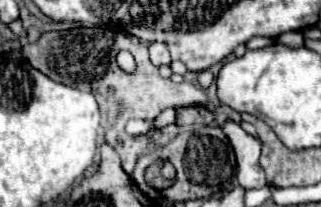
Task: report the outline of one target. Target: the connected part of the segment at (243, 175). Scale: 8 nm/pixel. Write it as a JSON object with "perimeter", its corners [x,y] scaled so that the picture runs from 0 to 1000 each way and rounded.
{"perimeter":[[[710,580],[698,599],[698,647],[710,657],[729,734],[735,734],[735,783],[741,783],[741,889],[760,918],[785,918],[785,908],[822,908],[835,899],[822,821],[804,792],[810,763],[810,725],[816,725],[816,686],[804,667],[773,657],[735,589]]]}

